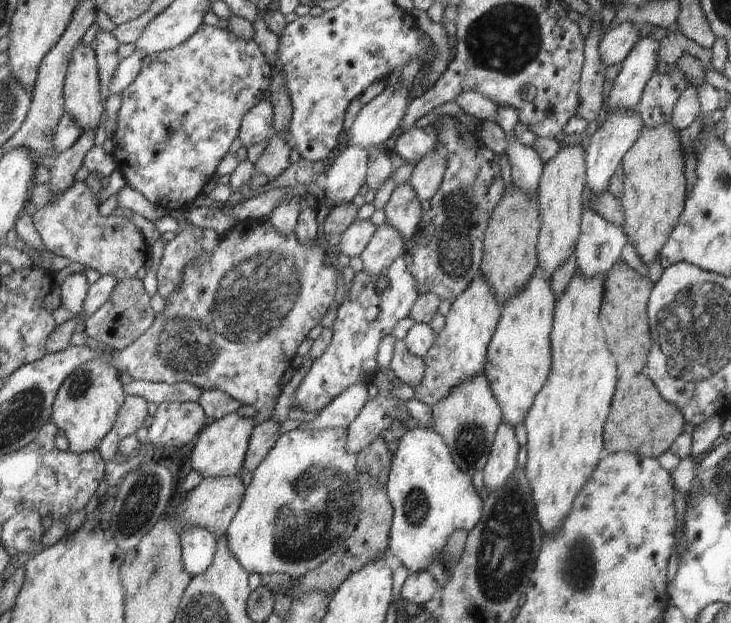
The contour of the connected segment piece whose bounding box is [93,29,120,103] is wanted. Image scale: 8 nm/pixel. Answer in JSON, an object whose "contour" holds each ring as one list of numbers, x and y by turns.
{"contour":[[103,29,97,30,96,39,93,43,98,70,100,75,100,98,102,103,110,98,110,82,112,76,120,64,118,58,118,47,120,46,113,33,106,32]]}

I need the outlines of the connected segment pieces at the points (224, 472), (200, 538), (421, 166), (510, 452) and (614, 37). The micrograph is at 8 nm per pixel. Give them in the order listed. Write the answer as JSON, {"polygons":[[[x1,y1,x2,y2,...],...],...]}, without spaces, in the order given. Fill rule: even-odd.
{"polygons":[[[232,412,205,425,195,440,190,458,192,468,204,479,240,475,254,425,252,417,247,419,238,412]],[[184,526,178,536,182,547,182,566,186,572,192,577,204,574,214,560,217,537,198,526]],[[442,147,432,150,430,154,422,156,415,163,415,168,407,182,416,192,418,200,430,200,436,194,442,184,444,174,446,174,447,166,447,154]],[[500,422,494,436,488,462,483,468,483,484,488,492,500,490,504,480,512,476,512,470,517,468,518,441,514,436,514,427,506,422]],[[624,22,603,33,599,42,600,60,604,66,620,64,630,54,634,45,641,39,636,23]]]}

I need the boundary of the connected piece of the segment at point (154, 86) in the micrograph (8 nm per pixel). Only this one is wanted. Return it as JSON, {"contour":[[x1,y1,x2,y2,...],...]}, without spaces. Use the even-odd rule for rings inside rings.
{"contour":[[200,24,200,28,173,49,144,57,138,76,122,92,112,157,116,170,146,200,167,211,186,210,216,173,218,164,239,135,244,115,267,98,272,68,256,41,243,40,229,29]]}

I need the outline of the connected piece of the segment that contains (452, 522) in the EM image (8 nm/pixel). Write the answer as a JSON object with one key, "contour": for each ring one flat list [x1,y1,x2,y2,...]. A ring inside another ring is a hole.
{"contour":[[413,426,401,436,389,465,387,496,393,508,388,552,394,554,409,573,428,571,432,560,436,560,442,548,448,544,452,532,472,530,482,518,483,501,472,485,471,475,454,464,448,445,437,432,428,427]]}

